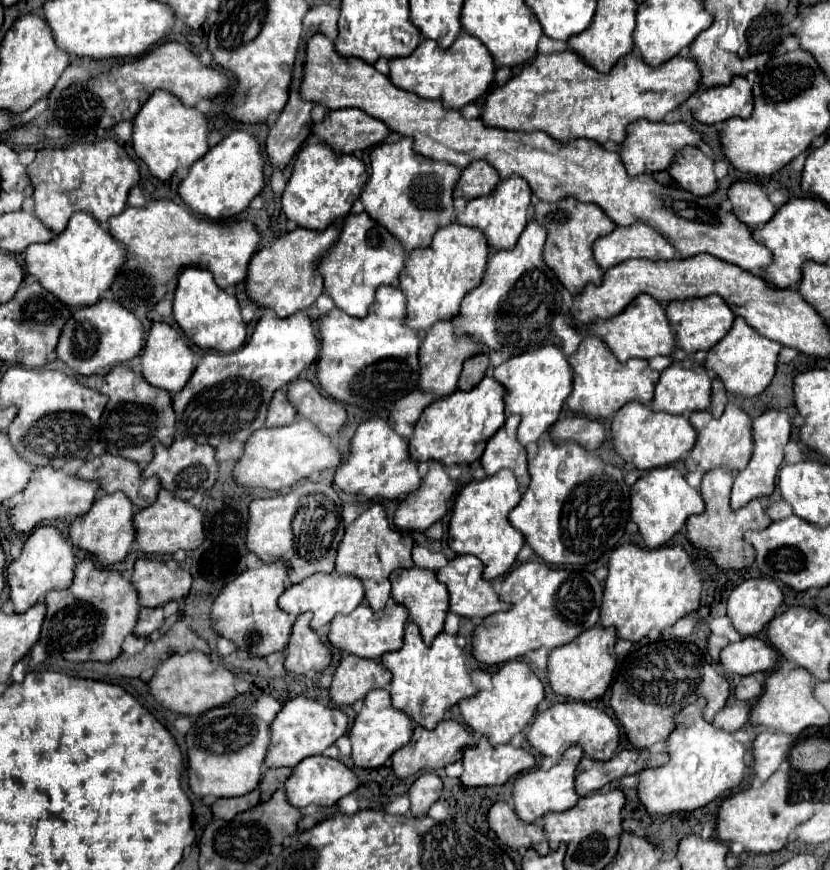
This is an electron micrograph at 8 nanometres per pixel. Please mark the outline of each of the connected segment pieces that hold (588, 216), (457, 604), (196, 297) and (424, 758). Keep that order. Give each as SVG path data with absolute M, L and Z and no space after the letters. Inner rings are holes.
M572 197L558 201L554 205L538 201L534 205L534 219L546 227L548 231L548 239L544 245L544 261L546 265L550 265L550 269L554 269L556 277L562 281L562 285L572 293L578 295L586 285L596 285L602 283L604 271L598 267L598 263L592 257L592 243L598 237L604 237L608 233L614 231L614 223L606 217L606 213L602 213L602 209L594 203L580 203Z
M458 555L452 561L448 561L446 567L436 571L438 581L448 587L450 611L452 613L462 615L462 617L488 617L492 613L510 609L508 603L498 599L498 595L494 593L492 585L480 577L480 569L482 569L482 561L478 557L474 557L474 555Z
M188 267L178 277L178 287L174 291L174 319L184 335L200 349L214 349L232 353L242 347L246 339L246 325L240 317L240 305L234 295L226 295L212 279L206 269Z
M440 721L434 729L424 729L424 727L416 727L412 733L412 739L408 745L404 745L402 749L398 749L390 759L392 759L392 769L396 773L398 779L410 777L414 773L418 773L420 769L442 769L450 763L456 763L462 759L462 749L474 745L474 737L456 721Z

